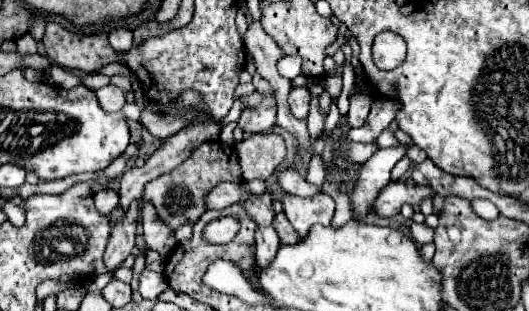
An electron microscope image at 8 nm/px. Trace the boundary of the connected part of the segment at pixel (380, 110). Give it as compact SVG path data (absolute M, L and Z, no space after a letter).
M375 100L369 112L367 122L361 128L351 128L345 132L345 138L351 142L373 142L377 140L377 136L391 124L391 120L395 118L397 112L397 102L391 100Z

